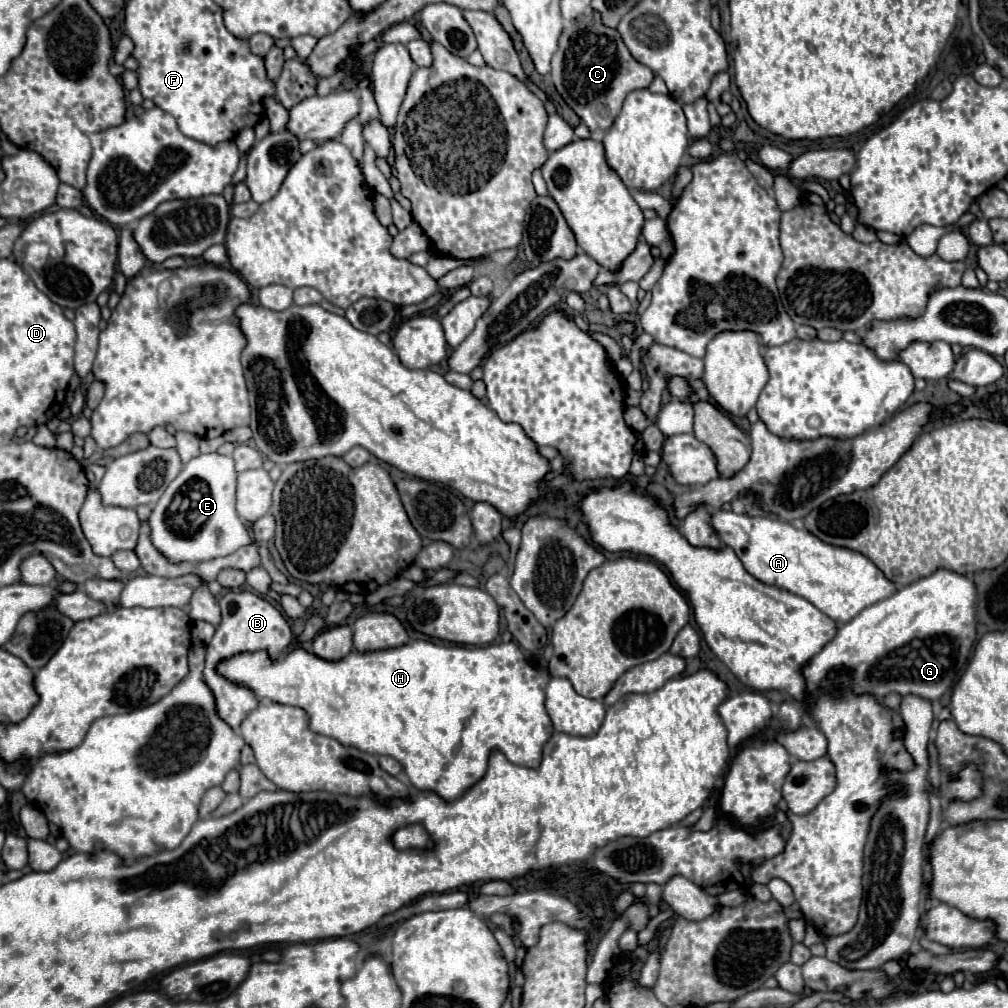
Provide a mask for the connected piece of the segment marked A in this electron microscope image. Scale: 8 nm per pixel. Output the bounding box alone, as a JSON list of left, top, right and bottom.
[710,510,896,622]

